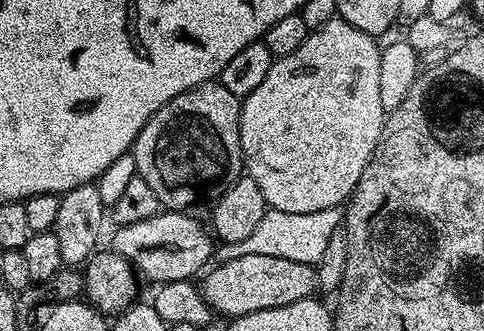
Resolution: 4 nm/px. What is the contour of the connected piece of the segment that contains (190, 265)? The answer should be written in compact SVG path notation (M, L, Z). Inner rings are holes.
M159 211L152 219L144 219L144 223L119 225L113 230L113 252L120 254L139 278L146 280L147 277L158 285L197 278L211 264L216 241L211 230L190 215L186 211Z

